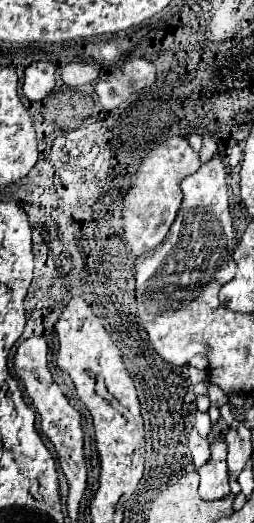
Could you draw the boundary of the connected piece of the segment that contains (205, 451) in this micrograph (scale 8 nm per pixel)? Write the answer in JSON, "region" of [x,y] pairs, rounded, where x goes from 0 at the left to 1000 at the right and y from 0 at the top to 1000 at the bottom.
{"region":[[[772,820],[752,822],[740,851],[768,893],[791,893],[791,889],[807,889],[823,881],[823,870],[831,870],[823,843],[791,839],[791,832]]]}

